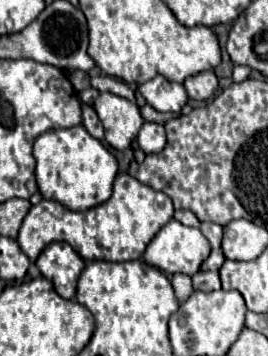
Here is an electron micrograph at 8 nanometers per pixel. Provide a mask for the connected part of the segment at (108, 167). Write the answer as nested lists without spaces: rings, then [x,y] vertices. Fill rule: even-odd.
[[[78,124],[72,128],[60,128],[60,130],[48,130],[34,142],[34,158],[36,158],[36,180],[38,190],[44,198],[58,200],[70,210],[88,210],[102,202],[106,202],[112,196],[112,182],[118,174],[118,162],[114,154],[96,138],[88,134],[88,130]]]

